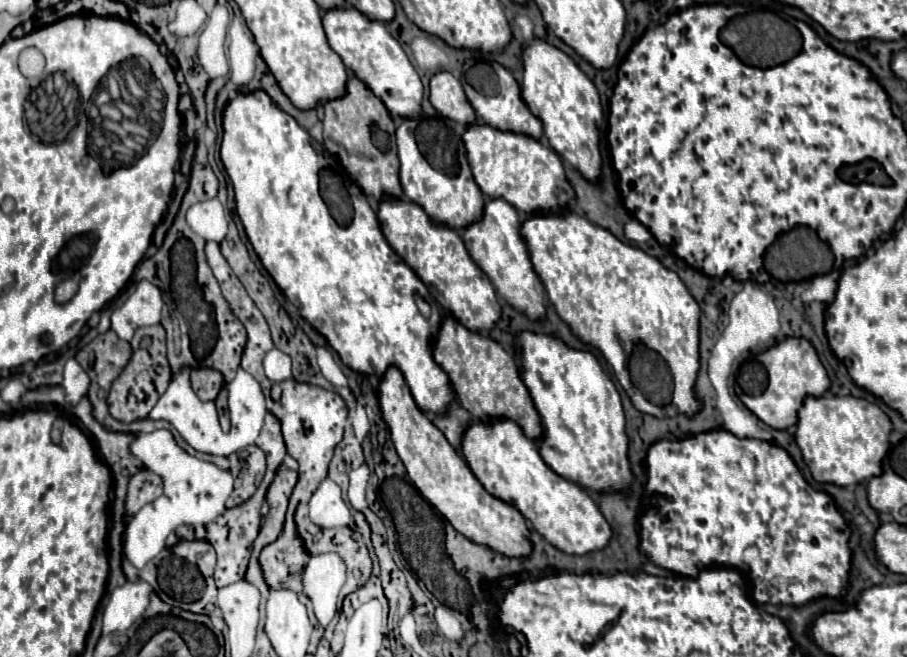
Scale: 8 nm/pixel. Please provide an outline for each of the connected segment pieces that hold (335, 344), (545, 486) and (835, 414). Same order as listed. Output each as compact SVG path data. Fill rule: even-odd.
M257 90L257 92L251 92L251 94L239 94L233 102L229 102L229 106L227 106L225 112L223 112L223 132L225 132L225 134L223 134L223 144L221 144L221 160L223 160L223 166L225 166L227 174L229 174L229 178L231 178L231 184L233 184L233 188L235 188L235 200L237 200L239 218L241 218L241 222L243 222L243 226L245 226L245 232L247 232L247 236L249 236L249 242L253 244L257 256L261 258L261 264L263 264L265 270L271 274L271 278L275 280L275 284L285 292L285 296L287 296L293 304L297 302L299 314L301 314L319 334L323 334L323 336L327 338L329 346L339 354L339 358L343 360L345 366L349 366L349 368L355 370L355 372L371 374L371 376L377 376L377 378L381 378L389 366L395 366L395 368L399 368L399 370L403 372L403 376L405 376L405 380L407 380L407 384L409 384L409 388L411 388L411 394L413 394L417 406L419 406L423 412L445 414L447 408L449 408L449 404L455 400L455 394L453 394L449 376L447 376L447 374L443 372L443 368L433 360L433 350L431 350L431 346L433 346L435 338L437 338L439 326L441 326L441 312L439 312L439 306L435 304L435 300L427 300L427 302L431 302L431 306L433 306L433 308L431 308L431 314L433 314L433 316L431 316L429 320L425 320L425 318L421 316L421 312L419 312L419 308L417 308L415 296L417 296L417 294L427 296L429 292L427 292L425 284L417 278L417 274L403 262L403 258L399 258L397 252L395 252L391 246L389 246L389 250L387 250L387 240L385 240L385 236L383 236L383 232L381 232L381 226L379 226L379 222L377 222L377 216L375 216L374 210L371 210L366 196L361 194L360 188L355 188L355 183L346 180L346 186L351 196L351 198L349 198L349 194L347 194L347 190L345 190L345 186L343 186L341 176L337 176L337 174L331 172L331 170L323 170L323 168L331 166L331 158L329 158L327 154L321 154L319 150L315 150L313 144L311 144L311 136L295 122L295 118L291 118L291 116L285 114L279 106L275 106L275 104L271 102L271 98L269 98L263 90ZM351 199L354 210L354 216L351 216L353 222L351 222L351 218L337 218L337 222L335 222L335 220L331 218L327 206L331 206L333 210L337 208L341 214L345 214L345 212L347 212L347 214L353 214L353 212L351 212Z
M473 422L463 438L463 454L471 472L483 484L483 488L495 498L515 506L531 522L531 526L557 550L583 556L609 544L611 526L607 524L607 520L603 520L603 514L599 512L593 498L581 486L555 474L539 456L537 442L527 438L515 422Z
M809 396L799 410L795 442L817 482L851 486L883 472L881 462L889 450L891 428L889 416L869 400L855 396Z

